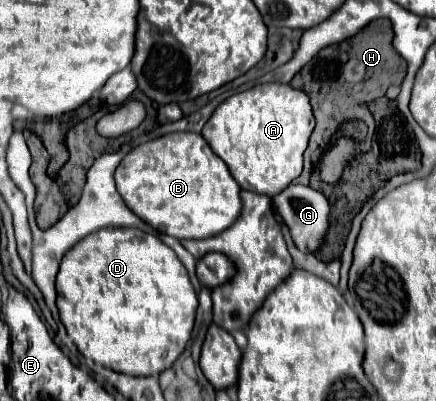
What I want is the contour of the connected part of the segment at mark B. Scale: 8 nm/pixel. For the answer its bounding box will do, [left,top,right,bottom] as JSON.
[115,133,241,239]

